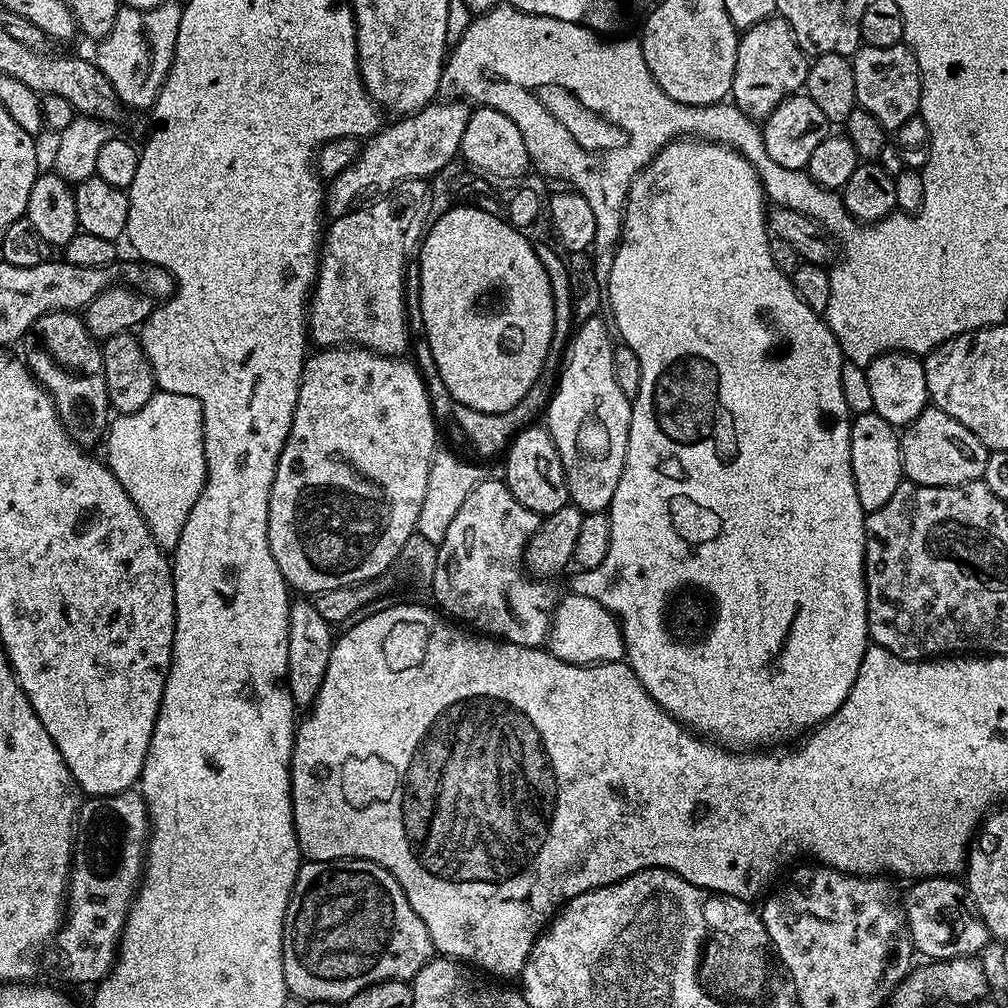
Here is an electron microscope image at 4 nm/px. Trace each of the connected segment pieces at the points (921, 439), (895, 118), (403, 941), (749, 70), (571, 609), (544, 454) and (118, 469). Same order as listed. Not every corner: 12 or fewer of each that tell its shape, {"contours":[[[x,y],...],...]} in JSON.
{"contours":[[[926,407],[900,436],[903,475],[931,488],[979,481],[989,449]],[[864,44],[850,57],[854,94],[886,130],[920,111],[907,44]],[[372,860],[301,863],[282,954],[295,999],[411,981],[432,939]],[[777,14],[738,36],[731,103],[763,122],[810,60]],[[589,596],[557,603],[547,651],[571,664],[625,659],[620,621]],[[547,427],[508,445],[503,481],[543,518],[570,504]],[[157,390],[106,463],[161,548],[208,479],[204,411]]]}

